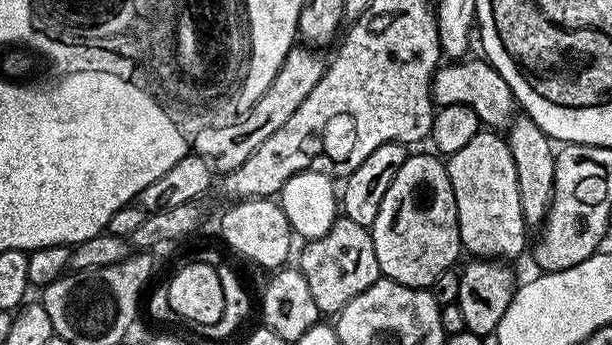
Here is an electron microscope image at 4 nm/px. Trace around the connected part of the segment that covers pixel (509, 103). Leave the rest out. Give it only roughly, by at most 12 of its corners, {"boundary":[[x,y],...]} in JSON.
{"boundary":[[486,59],[444,63],[437,106],[465,105],[504,131],[518,113],[506,79]]}

